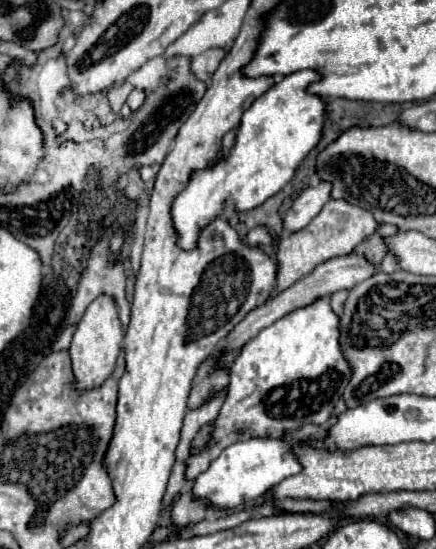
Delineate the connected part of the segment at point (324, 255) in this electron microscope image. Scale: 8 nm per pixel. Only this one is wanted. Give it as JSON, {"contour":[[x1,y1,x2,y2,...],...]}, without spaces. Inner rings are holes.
{"contour":[[329,200,323,206,323,210,303,230,293,232,281,240,277,250,277,282,271,296,283,292,297,280,305,278,321,262,351,254,367,236,375,232,375,222,377,220,373,218,373,214,369,214,369,210,361,210,359,206,353,206,345,200]]}

